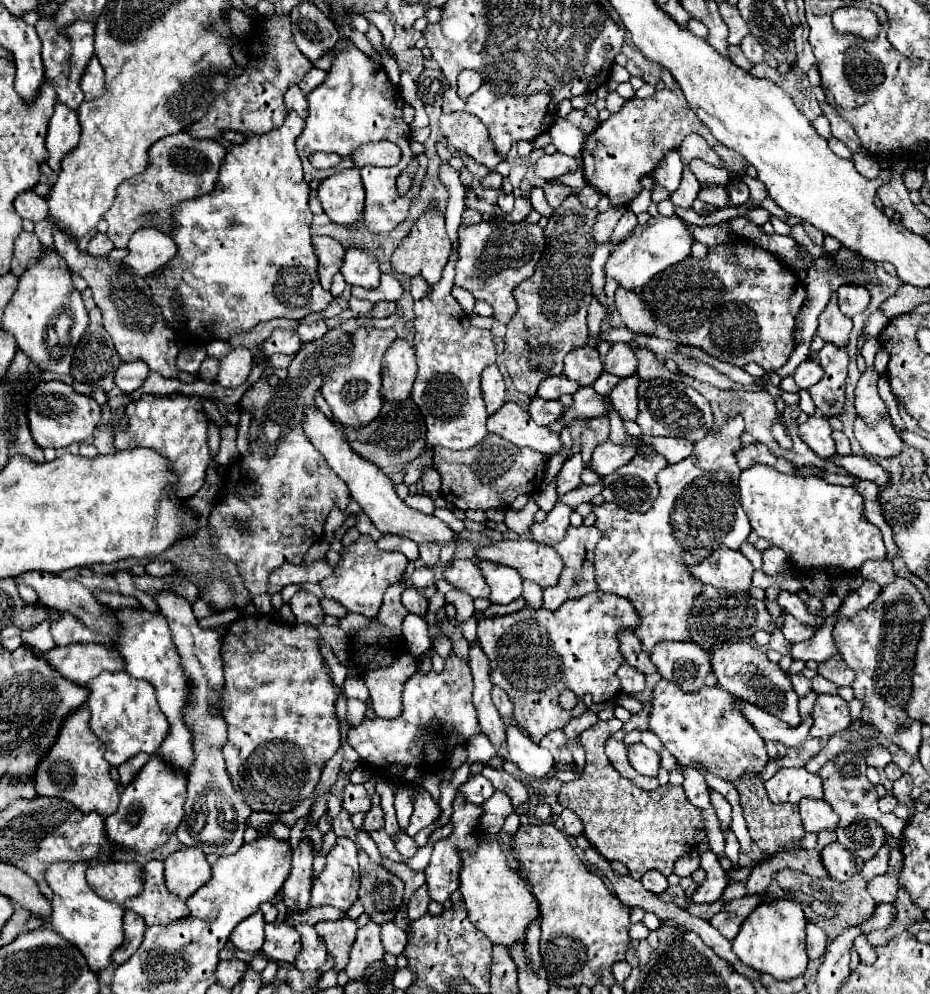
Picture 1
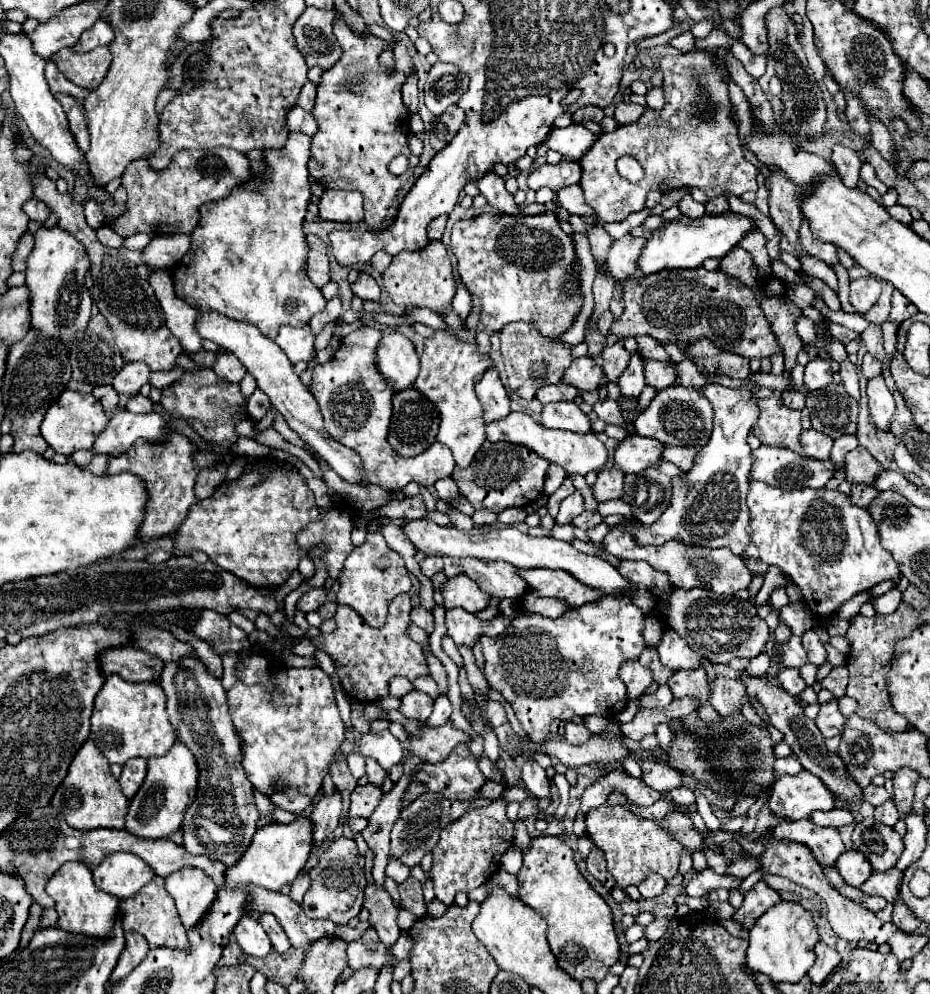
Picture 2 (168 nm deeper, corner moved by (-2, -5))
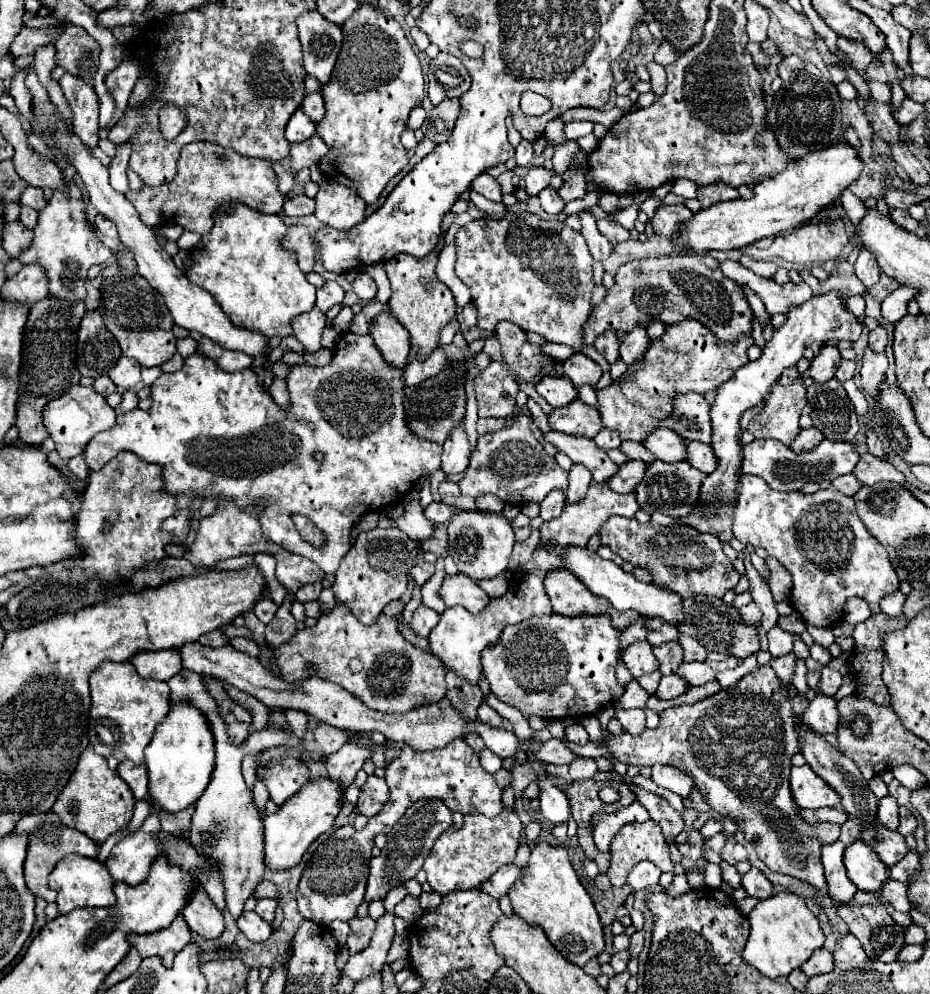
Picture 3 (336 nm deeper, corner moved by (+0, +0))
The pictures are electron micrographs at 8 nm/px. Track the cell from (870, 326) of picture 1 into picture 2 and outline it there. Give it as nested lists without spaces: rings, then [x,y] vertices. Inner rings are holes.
[[[835,374],[833,382],[823,390],[809,392],[805,408],[817,432],[823,432],[831,438],[857,432],[859,406],[845,392],[839,374]]]

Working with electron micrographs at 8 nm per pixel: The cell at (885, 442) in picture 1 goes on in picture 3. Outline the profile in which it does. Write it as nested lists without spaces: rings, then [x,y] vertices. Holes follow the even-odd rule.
[[[865,349],[861,365],[861,385],[873,399],[879,399],[881,385],[885,383],[885,371],[887,371],[885,353],[873,353]]]

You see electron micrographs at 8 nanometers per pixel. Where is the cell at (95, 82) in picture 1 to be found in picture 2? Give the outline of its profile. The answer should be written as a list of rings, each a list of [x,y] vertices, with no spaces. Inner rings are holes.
[[[99,46],[91,52],[63,48],[55,54],[55,64],[73,84],[95,90],[111,66],[111,52],[107,46]]]

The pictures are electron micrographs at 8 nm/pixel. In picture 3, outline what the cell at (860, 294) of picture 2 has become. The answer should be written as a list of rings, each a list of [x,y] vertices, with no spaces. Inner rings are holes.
[[[863,249],[861,253],[859,253],[859,259],[857,259],[857,263],[855,263],[855,273],[857,273],[857,277],[861,279],[861,283],[867,287],[867,289],[871,289],[877,281],[879,281],[879,265],[877,265],[877,261],[875,261],[875,257],[867,251],[867,249]]]

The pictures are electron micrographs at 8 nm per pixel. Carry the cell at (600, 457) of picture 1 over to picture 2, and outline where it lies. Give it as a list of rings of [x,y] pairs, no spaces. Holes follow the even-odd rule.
[[[637,434],[627,436],[623,442],[619,442],[615,450],[615,464],[623,472],[643,472],[651,464],[661,462],[663,454],[663,442],[655,442],[655,438],[643,438]]]

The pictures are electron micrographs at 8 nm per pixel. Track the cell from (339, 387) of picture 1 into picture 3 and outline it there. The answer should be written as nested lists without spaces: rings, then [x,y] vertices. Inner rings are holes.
[[[343,333],[335,345],[335,351],[333,351],[333,361],[325,367],[311,367],[311,365],[293,365],[291,367],[291,373],[287,377],[287,389],[289,389],[289,395],[291,395],[291,407],[289,407],[289,413],[285,413],[283,409],[279,409],[273,399],[259,387],[257,383],[257,375],[251,371],[251,369],[243,369],[243,371],[237,371],[237,373],[225,373],[221,369],[217,369],[217,365],[213,365],[213,361],[209,361],[209,357],[201,355],[201,353],[193,353],[187,357],[185,365],[175,371],[175,373],[163,373],[153,385],[151,385],[151,391],[153,391],[153,405],[149,411],[143,411],[143,409],[133,409],[125,415],[119,415],[117,417],[117,423],[115,427],[111,427],[109,431],[103,431],[103,433],[97,433],[97,437],[93,437],[93,441],[89,441],[87,449],[85,449],[85,461],[89,465],[91,471],[99,471],[107,461],[111,461],[119,451],[131,451],[135,453],[139,459],[143,461],[149,461],[149,463],[157,463],[163,467],[163,479],[165,479],[165,487],[173,493],[177,493],[181,497],[181,503],[179,503],[179,511],[165,519],[165,525],[161,525],[163,529],[167,529],[169,533],[175,535],[175,543],[183,543],[189,529],[187,527],[187,519],[191,517],[189,513],[189,503],[191,503],[191,497],[193,495],[213,495],[217,499],[233,499],[237,505],[247,505],[247,503],[265,503],[265,511],[261,513],[261,525],[263,525],[263,533],[265,537],[269,537],[273,543],[285,547],[287,551],[291,553],[297,553],[301,557],[307,557],[311,561],[315,561],[325,573],[335,573],[337,567],[339,567],[339,561],[341,557],[349,551],[351,543],[349,543],[349,535],[351,535],[351,529],[353,525],[359,521],[359,517],[367,511],[377,511],[377,509],[383,509],[387,505],[393,505],[401,499],[405,499],[405,495],[409,493],[409,489],[417,483],[419,477],[423,475],[431,475],[435,473],[437,469],[441,469],[441,445],[437,443],[431,443],[431,441],[421,441],[419,437],[413,437],[407,429],[405,429],[405,411],[403,411],[403,405],[401,405],[401,397],[403,397],[403,383],[401,383],[401,375],[403,371],[399,369],[393,369],[391,365],[387,365],[381,357],[381,353],[377,351],[371,335],[355,335],[355,333]],[[315,453],[323,453],[323,463],[317,463],[313,459]],[[291,513],[301,513],[305,517],[309,517],[313,521],[313,525],[323,531],[325,535],[325,543],[323,547],[315,549],[311,547],[301,535],[299,531],[295,529],[293,521],[291,521]]]

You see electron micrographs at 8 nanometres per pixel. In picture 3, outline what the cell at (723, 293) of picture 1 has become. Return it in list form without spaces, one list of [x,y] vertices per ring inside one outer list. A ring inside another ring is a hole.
[[[669,255],[657,259],[635,259],[619,267],[615,277],[615,287],[607,291],[607,297],[591,309],[589,321],[585,323],[585,341],[593,345],[597,335],[607,329],[629,333],[635,327],[647,327],[651,321],[661,321],[663,325],[675,325],[685,319],[701,321],[715,337],[721,341],[737,341],[741,335],[751,335],[753,331],[753,311],[747,303],[747,297],[735,281],[727,279],[721,269],[719,261],[711,255]]]

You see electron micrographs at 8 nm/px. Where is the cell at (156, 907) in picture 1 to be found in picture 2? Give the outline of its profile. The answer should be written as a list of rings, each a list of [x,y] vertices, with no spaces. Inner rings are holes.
[[[153,876],[153,880],[143,890],[139,890],[139,894],[135,898],[123,900],[121,908],[125,912],[125,916],[121,920],[121,928],[125,932],[141,934],[149,942],[149,948],[163,946],[163,948],[181,948],[181,950],[185,950],[185,946],[189,946],[187,934],[185,934],[183,924],[179,922],[179,914],[175,910],[173,898],[167,894],[165,880],[161,876]]]

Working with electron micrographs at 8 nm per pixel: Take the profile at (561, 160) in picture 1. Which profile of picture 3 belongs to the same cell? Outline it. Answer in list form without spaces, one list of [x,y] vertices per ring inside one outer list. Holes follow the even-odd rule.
[[[533,167],[533,169],[527,173],[527,177],[525,177],[525,191],[527,191],[527,195],[537,195],[541,189],[549,187],[553,175],[555,175],[553,169]]]

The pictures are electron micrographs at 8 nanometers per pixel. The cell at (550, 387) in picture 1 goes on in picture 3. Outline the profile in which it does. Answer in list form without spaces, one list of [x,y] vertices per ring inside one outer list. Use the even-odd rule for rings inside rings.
[[[543,377],[535,389],[551,407],[567,405],[577,397],[575,385],[565,377]]]

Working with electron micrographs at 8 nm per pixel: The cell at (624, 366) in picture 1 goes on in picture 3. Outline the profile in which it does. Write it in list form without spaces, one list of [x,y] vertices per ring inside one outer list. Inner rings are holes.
[[[613,331],[599,335],[597,341],[595,341],[595,347],[601,351],[601,355],[609,363],[615,363],[619,359],[619,339],[617,339],[617,335]]]

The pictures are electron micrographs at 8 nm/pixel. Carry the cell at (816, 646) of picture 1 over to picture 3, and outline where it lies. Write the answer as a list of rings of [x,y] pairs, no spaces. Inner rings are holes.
[[[773,627],[767,633],[767,639],[769,639],[769,653],[773,657],[783,657],[793,653],[793,635],[783,631],[781,627]]]

